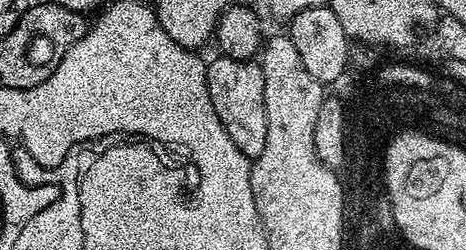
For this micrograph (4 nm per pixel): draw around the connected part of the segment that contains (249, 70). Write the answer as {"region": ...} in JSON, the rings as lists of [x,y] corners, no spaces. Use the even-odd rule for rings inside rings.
{"region":[[[217,56],[205,67],[207,92],[211,92],[211,104],[219,115],[219,124],[227,128],[231,144],[250,160],[257,158],[267,148],[267,104],[263,104],[263,68],[257,60],[231,60]]]}

